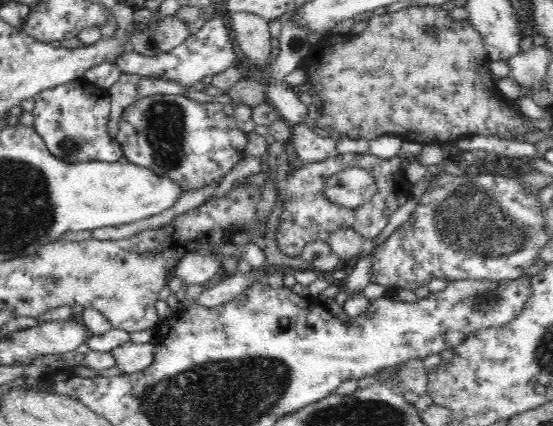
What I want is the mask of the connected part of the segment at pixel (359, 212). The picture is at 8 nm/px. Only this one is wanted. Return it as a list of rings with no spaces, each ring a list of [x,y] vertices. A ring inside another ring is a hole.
[[[403,141],[400,152],[390,159],[380,159],[372,153],[343,155],[335,153],[323,161],[312,162],[295,169],[287,178],[277,177],[275,181],[278,196],[287,198],[281,223],[276,231],[276,240],[280,251],[289,257],[299,257],[306,244],[327,241],[332,233],[346,228],[354,228],[364,239],[376,239],[385,230],[392,212],[403,204],[395,198],[396,193],[401,188],[398,179],[405,164],[418,158],[423,145],[420,142]],[[350,167],[365,168],[373,174],[377,181],[377,192],[373,198],[366,204],[354,209],[338,206],[323,195],[323,188],[328,177],[336,174],[339,170]]]

